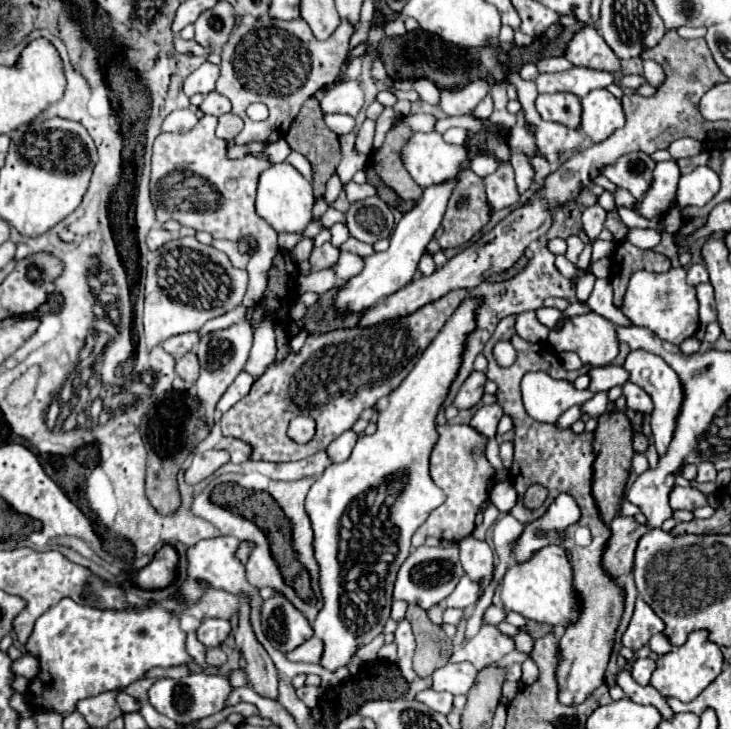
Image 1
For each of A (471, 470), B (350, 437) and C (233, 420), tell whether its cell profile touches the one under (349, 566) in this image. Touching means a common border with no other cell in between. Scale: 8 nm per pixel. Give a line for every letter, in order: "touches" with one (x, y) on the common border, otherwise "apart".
A: touches (433, 483)
B: touches (349, 454)
C: touches (425, 349)

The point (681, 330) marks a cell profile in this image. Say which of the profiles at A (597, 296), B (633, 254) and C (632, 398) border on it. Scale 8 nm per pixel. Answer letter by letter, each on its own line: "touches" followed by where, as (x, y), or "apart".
A: touches (624, 315)
B: touches (636, 271)
C: apart

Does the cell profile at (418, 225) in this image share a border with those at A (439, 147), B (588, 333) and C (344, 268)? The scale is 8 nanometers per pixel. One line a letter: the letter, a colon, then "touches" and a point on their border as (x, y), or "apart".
A: touches (439, 184)
B: apart
C: touches (357, 274)

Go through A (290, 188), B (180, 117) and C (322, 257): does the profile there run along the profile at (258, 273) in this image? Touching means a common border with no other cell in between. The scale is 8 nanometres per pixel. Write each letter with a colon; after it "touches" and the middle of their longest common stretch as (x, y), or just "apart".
A: touches (255, 200)
B: touches (183, 132)
C: apart

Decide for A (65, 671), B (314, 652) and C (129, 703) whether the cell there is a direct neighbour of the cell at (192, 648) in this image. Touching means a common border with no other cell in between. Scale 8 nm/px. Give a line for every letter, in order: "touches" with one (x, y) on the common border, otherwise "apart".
A: touches (186, 649)
B: apart
C: apart

